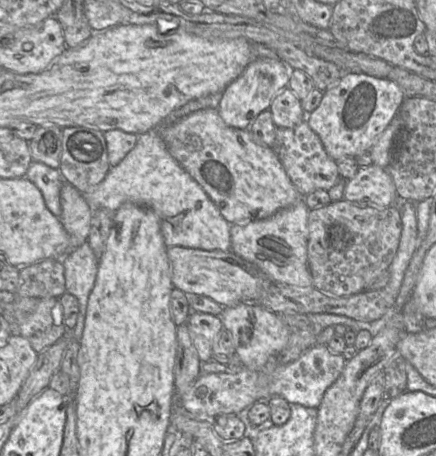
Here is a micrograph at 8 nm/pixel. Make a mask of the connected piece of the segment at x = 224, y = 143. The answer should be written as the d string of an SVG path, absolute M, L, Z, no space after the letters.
M216 109L191 113L164 126L160 133L170 155L200 185L229 224L266 219L304 198L289 179L273 148L256 142L248 129L226 125Z

